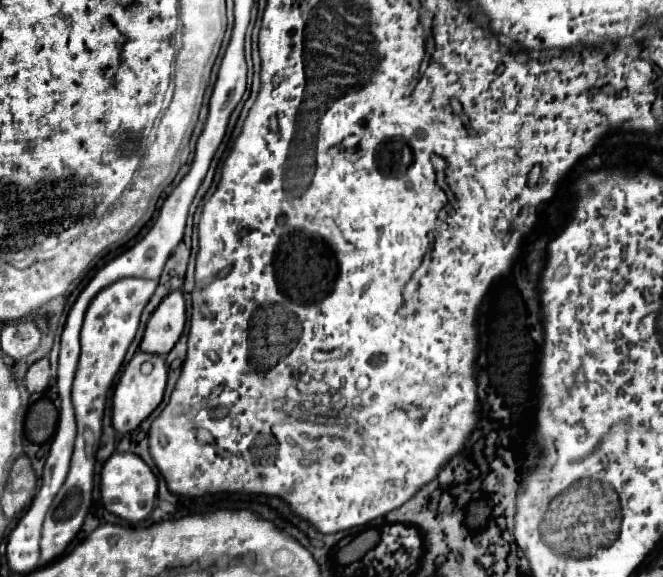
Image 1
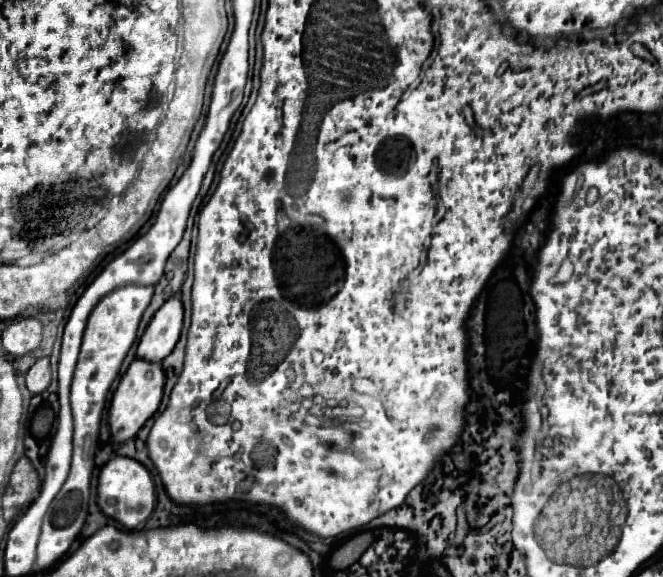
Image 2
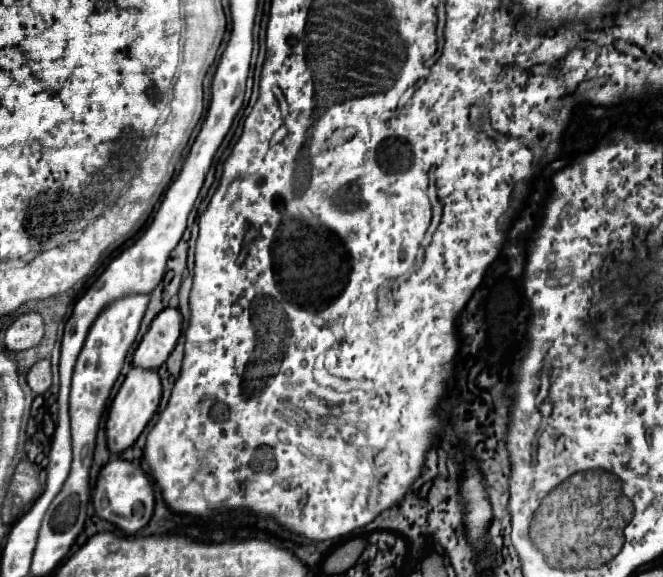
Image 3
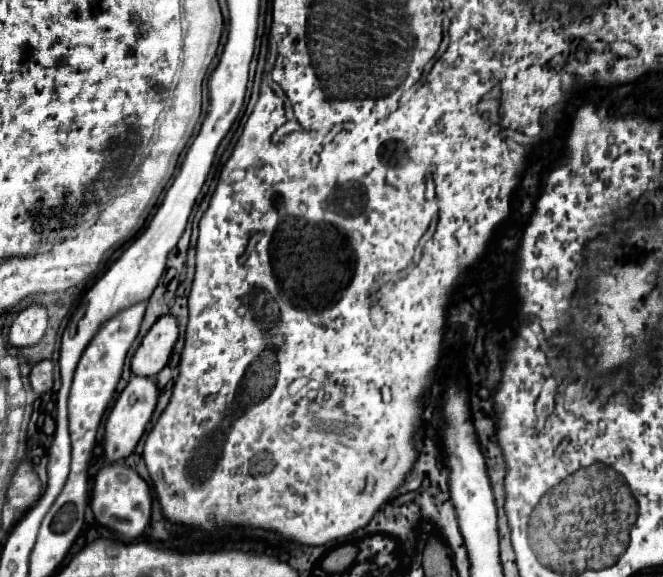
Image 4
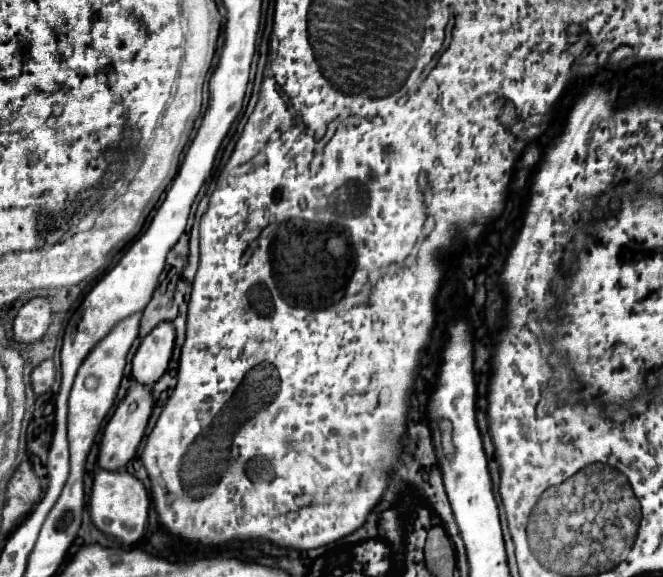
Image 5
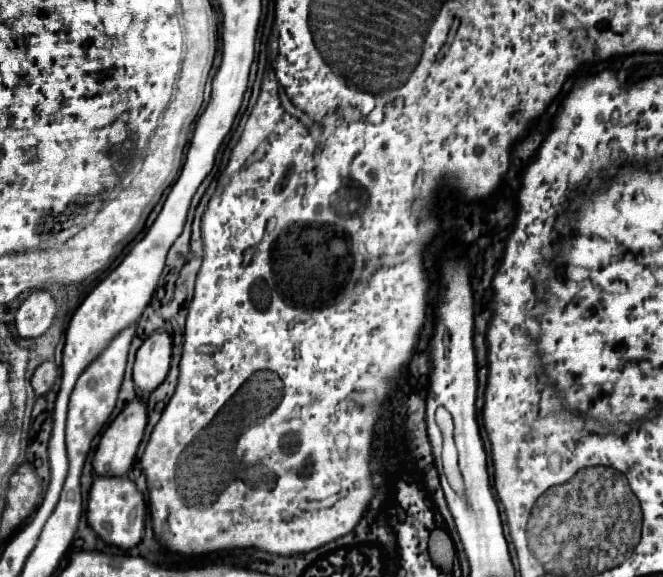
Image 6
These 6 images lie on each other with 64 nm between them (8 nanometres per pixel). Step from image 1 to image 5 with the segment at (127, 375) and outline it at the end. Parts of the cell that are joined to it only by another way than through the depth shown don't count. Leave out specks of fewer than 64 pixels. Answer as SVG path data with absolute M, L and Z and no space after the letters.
M132 382L126 396L120 400L120 404L116 406L112 418L108 420L108 424L104 428L104 436L102 436L102 444L100 444L100 456L98 456L98 464L104 470L122 468L136 454L136 448L138 448L138 444L140 444L142 436L144 436L144 430L146 430L148 418L152 414L152 408L154 408L152 386Z

